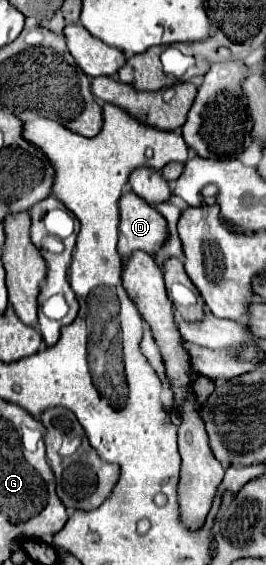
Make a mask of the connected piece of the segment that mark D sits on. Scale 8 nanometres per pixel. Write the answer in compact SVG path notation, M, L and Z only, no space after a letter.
M128 191L118 201L120 207L120 239L118 253L128 257L132 251L154 251L156 245L162 245L166 239L166 221L148 205L142 197Z

